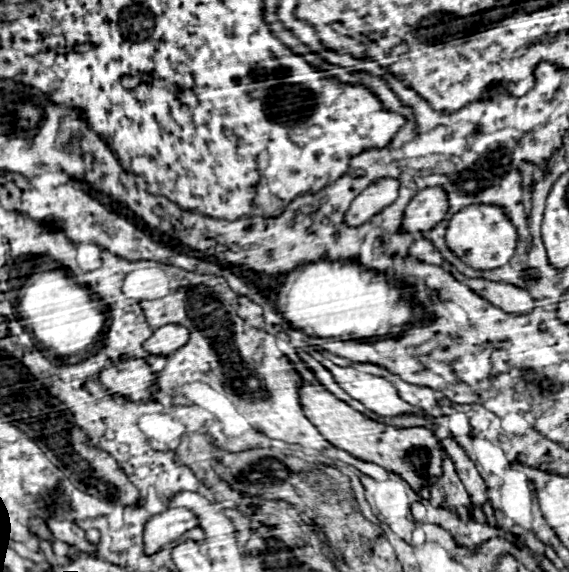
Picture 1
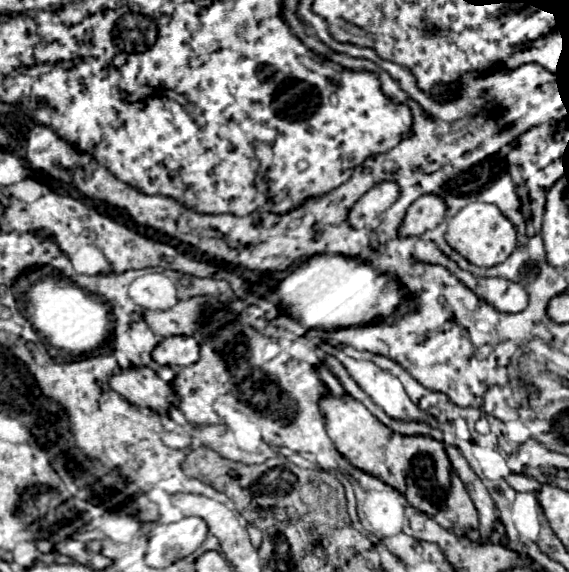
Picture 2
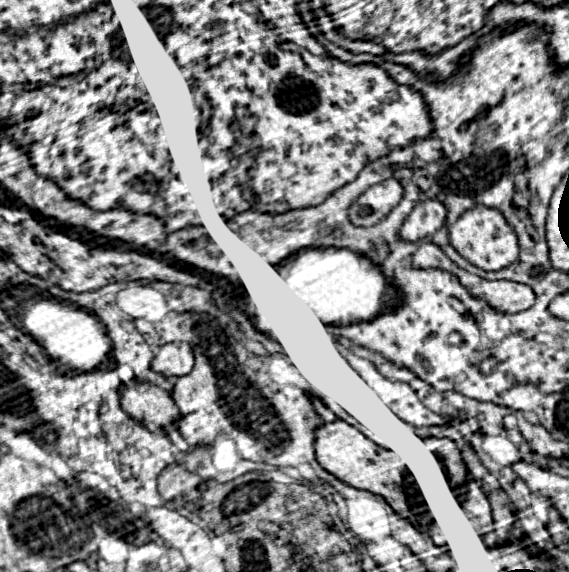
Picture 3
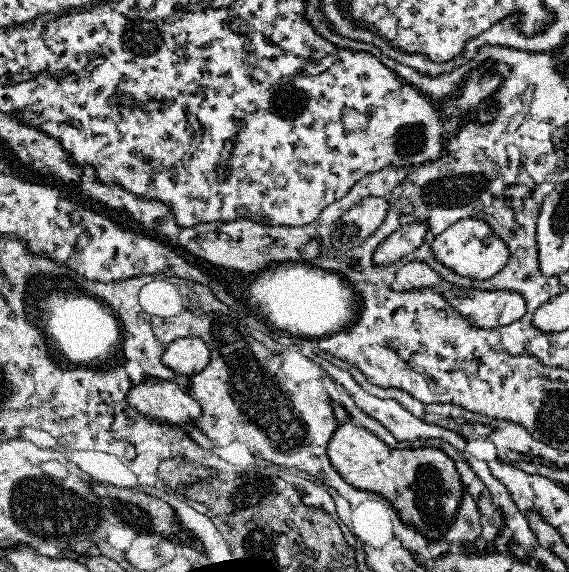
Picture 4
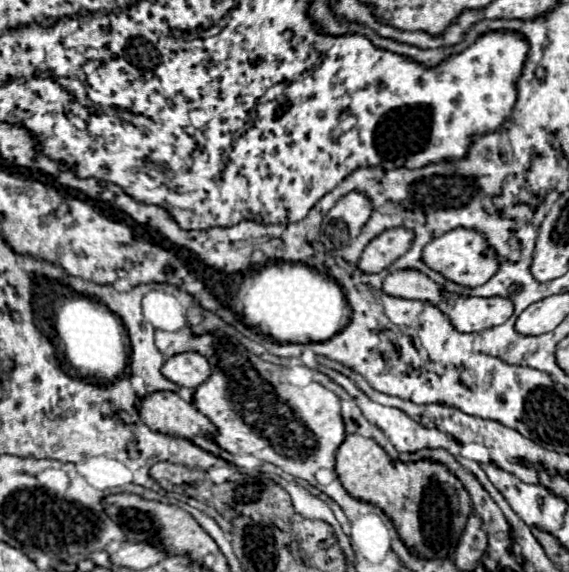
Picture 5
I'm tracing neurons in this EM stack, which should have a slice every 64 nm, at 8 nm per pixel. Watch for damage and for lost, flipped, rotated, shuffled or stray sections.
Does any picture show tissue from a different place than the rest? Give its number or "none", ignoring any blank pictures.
none

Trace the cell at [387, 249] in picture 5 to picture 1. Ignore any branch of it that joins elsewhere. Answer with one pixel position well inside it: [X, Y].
[431, 206]

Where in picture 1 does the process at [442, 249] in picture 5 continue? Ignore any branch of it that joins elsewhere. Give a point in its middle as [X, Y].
[483, 237]

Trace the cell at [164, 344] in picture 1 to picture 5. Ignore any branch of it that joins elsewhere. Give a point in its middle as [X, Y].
[190, 371]

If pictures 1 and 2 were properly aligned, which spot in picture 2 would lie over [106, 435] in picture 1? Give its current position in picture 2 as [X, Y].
[109, 437]

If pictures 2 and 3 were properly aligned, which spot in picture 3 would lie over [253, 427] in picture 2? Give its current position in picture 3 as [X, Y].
[233, 437]

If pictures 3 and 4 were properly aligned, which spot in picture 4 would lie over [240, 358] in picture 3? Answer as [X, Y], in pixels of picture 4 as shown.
[255, 349]

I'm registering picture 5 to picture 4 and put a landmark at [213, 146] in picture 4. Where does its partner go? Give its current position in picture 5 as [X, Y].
[215, 153]

